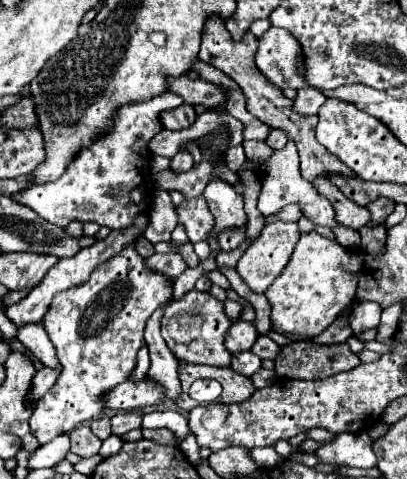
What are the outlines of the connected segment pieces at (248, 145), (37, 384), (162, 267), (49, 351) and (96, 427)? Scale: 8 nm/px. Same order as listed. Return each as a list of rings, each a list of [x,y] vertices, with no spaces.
[[[244,141],[242,145],[246,151],[246,157],[258,165],[262,165],[270,157],[270,153],[274,153],[274,149],[262,141]]]
[[[48,367],[38,369],[36,375],[34,375],[34,379],[32,379],[32,393],[28,397],[32,401],[40,399],[54,385],[54,381],[58,379],[58,375],[60,375],[60,369],[48,369]]]
[[[154,253],[152,257],[146,259],[146,265],[150,269],[156,269],[156,273],[164,273],[164,277],[172,277],[172,281],[176,281],[176,277],[180,277],[180,273],[184,273],[184,269],[188,267],[184,259],[176,253],[166,253],[166,255]]]
[[[32,323],[32,325],[18,325],[18,339],[20,343],[30,349],[44,365],[48,367],[58,367],[58,359],[56,359],[56,349],[54,345],[48,341],[48,333],[44,331],[44,327],[40,323]]]
[[[100,417],[100,419],[94,419],[92,423],[90,423],[90,429],[94,431],[94,435],[96,437],[100,437],[102,441],[106,439],[106,437],[110,437],[110,417]]]

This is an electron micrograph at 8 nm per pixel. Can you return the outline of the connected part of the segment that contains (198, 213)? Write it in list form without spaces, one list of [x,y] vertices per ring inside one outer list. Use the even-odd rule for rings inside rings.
[[[196,197],[192,201],[182,201],[178,207],[178,221],[186,227],[190,241],[195,244],[206,241],[212,231],[212,213],[204,201],[204,197]]]

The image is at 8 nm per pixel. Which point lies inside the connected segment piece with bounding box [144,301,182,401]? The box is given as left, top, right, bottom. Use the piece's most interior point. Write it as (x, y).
(164, 369)

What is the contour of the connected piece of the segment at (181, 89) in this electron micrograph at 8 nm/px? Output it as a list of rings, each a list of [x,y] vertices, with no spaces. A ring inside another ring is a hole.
[[[186,75],[172,77],[172,81],[168,81],[168,91],[180,95],[190,105],[204,105],[206,109],[214,109],[226,101],[226,95],[220,87],[202,79],[190,79]]]

